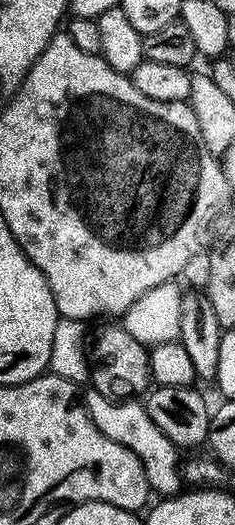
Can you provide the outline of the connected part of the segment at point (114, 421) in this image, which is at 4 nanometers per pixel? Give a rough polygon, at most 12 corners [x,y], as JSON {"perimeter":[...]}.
{"perimeter":[[136,398],[82,403],[106,438],[137,454],[162,498],[184,486],[179,451]]}

